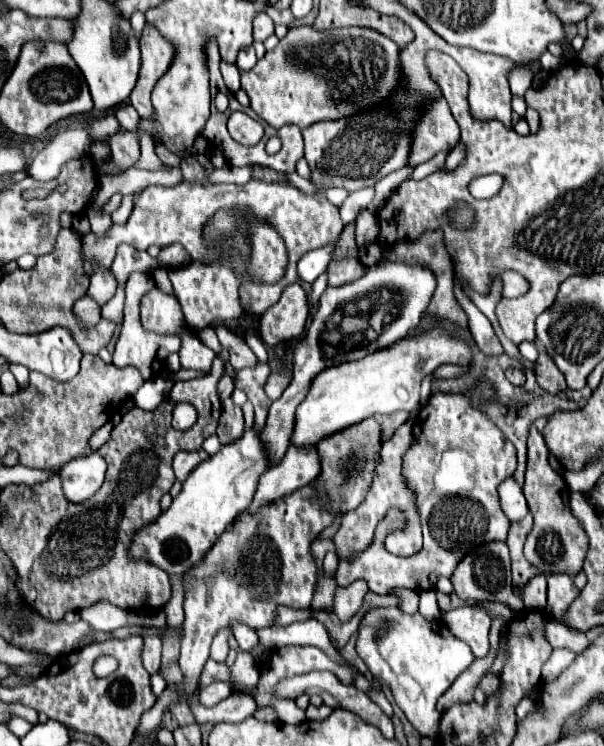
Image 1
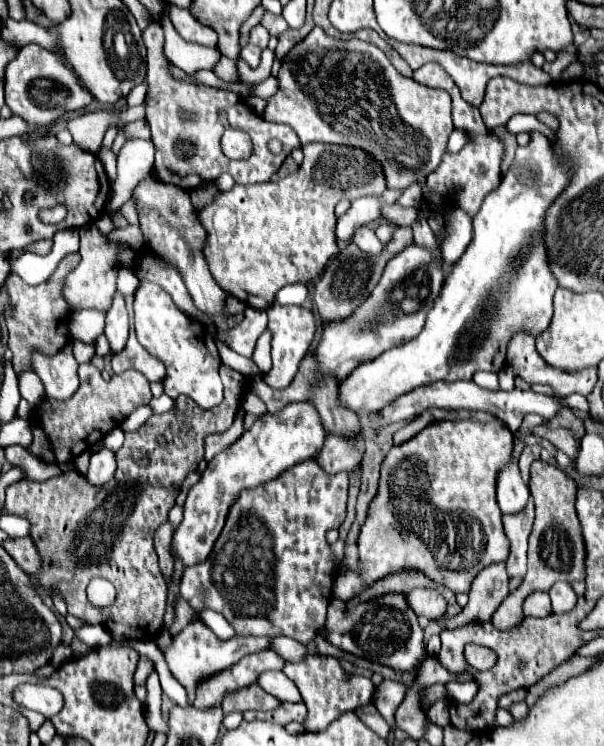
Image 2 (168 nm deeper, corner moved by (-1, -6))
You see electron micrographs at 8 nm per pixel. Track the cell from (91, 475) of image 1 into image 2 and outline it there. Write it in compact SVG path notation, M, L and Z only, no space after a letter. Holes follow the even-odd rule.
M103 448L99 452L93 452L91 456L91 464L89 464L89 472L87 472L87 482L99 486L99 484L107 484L113 474L115 474L117 462L115 462L115 452Z

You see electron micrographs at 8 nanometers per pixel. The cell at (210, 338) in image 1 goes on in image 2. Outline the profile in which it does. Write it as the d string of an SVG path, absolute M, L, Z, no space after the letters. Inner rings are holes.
M239 410L239 414L237 414L233 426L231 426L227 432L223 432L223 434L213 434L213 436L207 436L207 438L205 438L204 459L207 462L209 462L215 454L219 454L219 452L237 440L237 432L235 432L237 428L239 428L239 432L243 430L243 414L241 414L241 410Z

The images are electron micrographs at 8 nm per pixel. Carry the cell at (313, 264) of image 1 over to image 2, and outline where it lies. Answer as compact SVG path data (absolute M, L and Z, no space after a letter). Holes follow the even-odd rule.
M299 284L299 286L285 286L285 288L281 288L281 290L277 292L275 302L301 306L301 304L305 304L307 296L309 296L309 290L307 290L307 286L303 286L303 284Z

